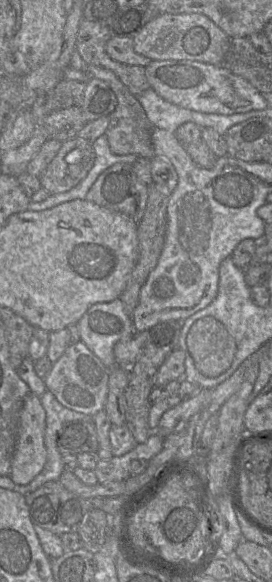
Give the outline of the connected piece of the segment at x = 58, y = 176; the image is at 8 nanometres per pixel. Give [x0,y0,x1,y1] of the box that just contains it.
[39,137,95,195]

